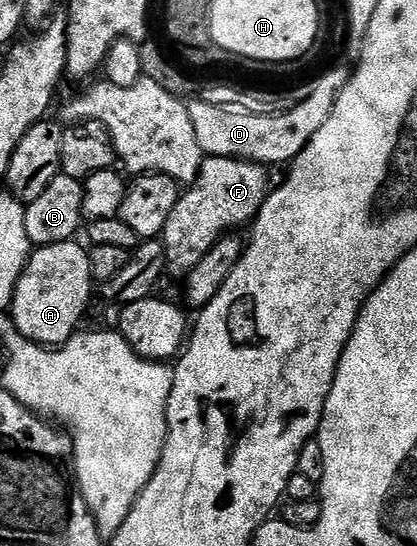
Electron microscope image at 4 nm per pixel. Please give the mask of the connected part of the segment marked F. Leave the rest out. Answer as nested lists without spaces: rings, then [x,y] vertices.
[[[206,156],[198,177],[180,194],[165,229],[161,242],[167,258],[166,270],[185,277],[217,245],[217,241],[228,233],[238,232],[255,222],[263,202],[273,190],[273,182],[267,176],[268,168],[261,163],[248,163],[246,159]]]

